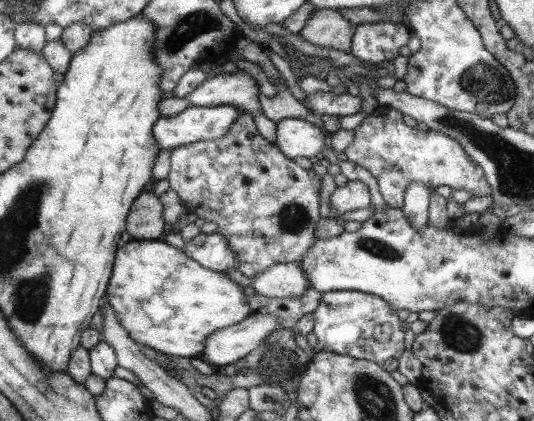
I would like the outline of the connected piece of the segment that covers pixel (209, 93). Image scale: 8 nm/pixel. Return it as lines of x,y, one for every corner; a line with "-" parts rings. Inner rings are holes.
243,70
233,73
209,75
184,99
194,107
225,106
241,107
253,116
257,131
265,139
275,142
275,123
262,113
258,103
258,85

